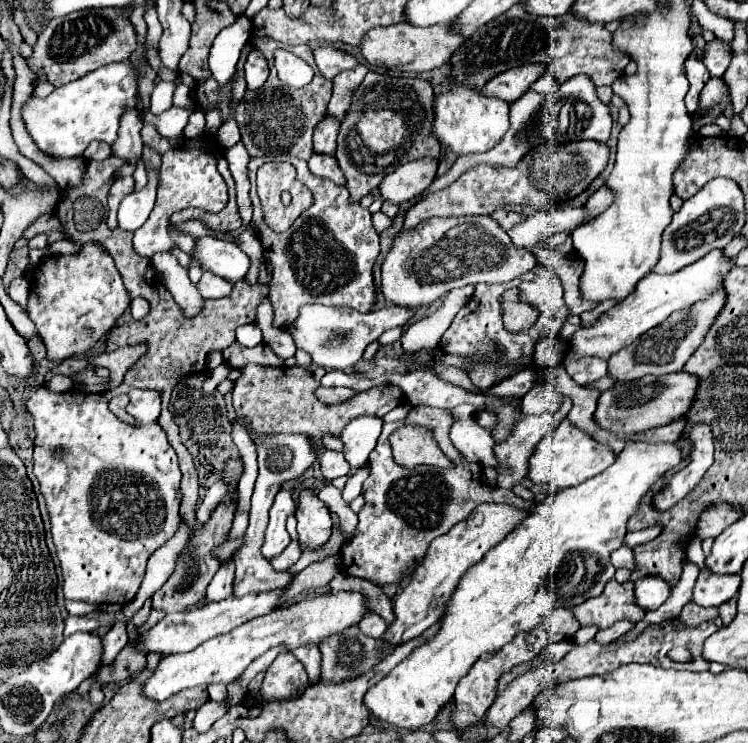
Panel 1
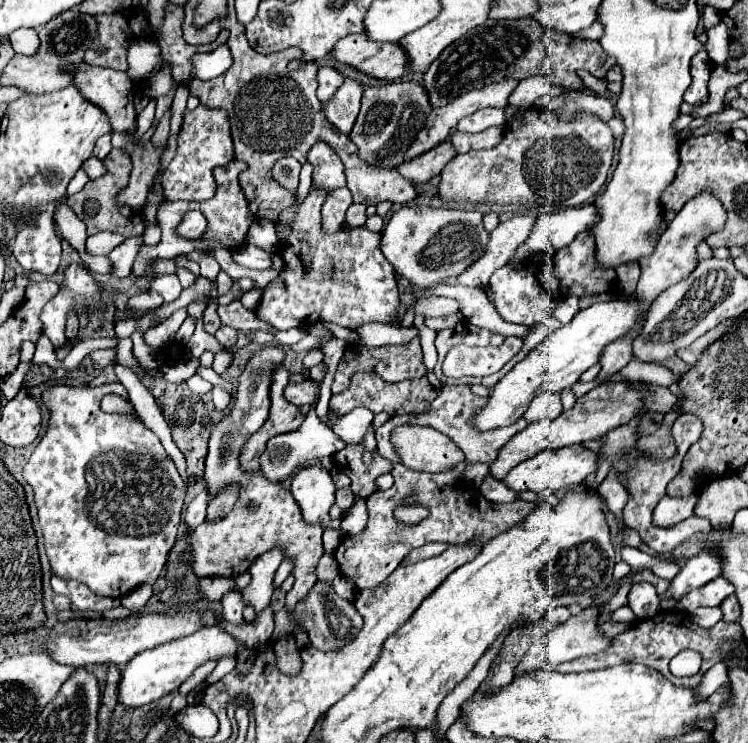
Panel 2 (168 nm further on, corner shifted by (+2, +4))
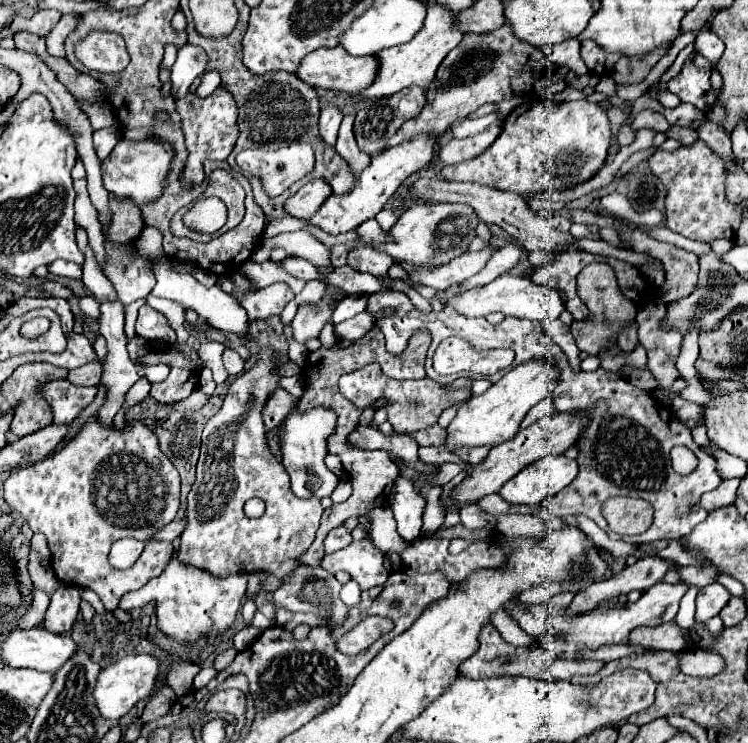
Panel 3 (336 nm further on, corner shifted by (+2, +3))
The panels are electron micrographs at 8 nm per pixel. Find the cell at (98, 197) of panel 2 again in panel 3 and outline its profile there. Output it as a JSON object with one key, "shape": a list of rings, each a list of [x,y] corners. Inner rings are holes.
{"shape":[[[111,193],[109,205],[111,205],[111,229],[107,229],[107,233],[111,233],[113,237],[111,241],[115,243],[135,241],[145,227],[139,207],[131,199],[119,201],[119,197],[111,197]]]}

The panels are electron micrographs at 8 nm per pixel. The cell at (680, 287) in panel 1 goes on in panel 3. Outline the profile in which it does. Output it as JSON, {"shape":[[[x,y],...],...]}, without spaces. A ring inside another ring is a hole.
{"shape":[[[525,361],[523,365],[513,367],[497,383],[493,383],[483,395],[471,397],[457,413],[457,417],[447,427],[447,445],[453,451],[459,445],[477,447],[477,445],[499,445],[509,441],[527,415],[527,411],[537,405],[541,399],[551,395],[551,389],[559,381],[559,369],[551,361]]]}

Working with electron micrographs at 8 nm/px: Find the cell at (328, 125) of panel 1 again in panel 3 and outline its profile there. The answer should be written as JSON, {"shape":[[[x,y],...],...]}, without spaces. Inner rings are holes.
{"shape":[[[317,177],[315,181],[305,183],[293,197],[287,199],[285,211],[291,217],[299,217],[299,219],[313,217],[317,213],[319,205],[323,205],[323,201],[329,195],[331,195],[331,185],[327,185],[323,181],[323,177]]]}

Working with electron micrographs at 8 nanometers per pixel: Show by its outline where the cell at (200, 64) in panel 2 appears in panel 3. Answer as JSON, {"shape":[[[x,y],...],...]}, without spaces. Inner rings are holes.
{"shape":[[[183,45],[179,49],[177,61],[171,69],[171,97],[175,101],[183,99],[189,93],[191,83],[201,77],[207,69],[207,53],[201,47]]]}

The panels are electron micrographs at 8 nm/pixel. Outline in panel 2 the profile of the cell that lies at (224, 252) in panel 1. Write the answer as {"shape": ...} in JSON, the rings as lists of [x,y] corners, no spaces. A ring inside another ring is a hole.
{"shape":[[[245,244],[239,252],[233,252],[233,260],[241,264],[243,268],[253,268],[253,270],[271,270],[273,260],[271,254],[261,250],[255,244]]]}

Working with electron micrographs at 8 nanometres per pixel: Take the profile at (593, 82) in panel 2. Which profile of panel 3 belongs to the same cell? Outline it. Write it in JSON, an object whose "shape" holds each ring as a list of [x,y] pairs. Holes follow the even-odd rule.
{"shape":[[[575,37],[575,39],[567,39],[563,43],[545,45],[543,51],[550,62],[557,65],[569,65],[571,71],[575,71],[577,75],[587,75],[589,71],[579,57],[579,47],[581,47],[581,41]]]}

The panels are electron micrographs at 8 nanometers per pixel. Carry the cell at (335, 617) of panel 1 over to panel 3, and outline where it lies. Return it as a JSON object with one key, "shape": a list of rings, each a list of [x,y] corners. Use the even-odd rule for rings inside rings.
{"shape":[[[137,653],[131,657],[125,657],[105,669],[101,669],[97,677],[97,687],[95,687],[95,701],[103,717],[107,719],[121,719],[125,713],[129,713],[131,707],[135,707],[141,699],[151,697],[157,685],[159,677],[159,657],[153,653]]]}

